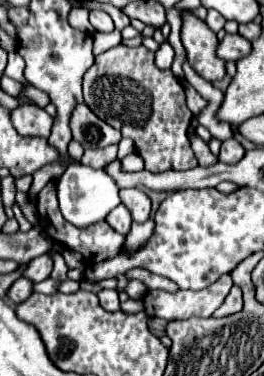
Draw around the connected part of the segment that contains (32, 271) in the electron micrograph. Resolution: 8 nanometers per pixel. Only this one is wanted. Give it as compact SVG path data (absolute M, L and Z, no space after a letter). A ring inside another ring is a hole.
M45 254L45 256L37 256L31 262L27 262L27 266L23 270L23 276L37 284L37 282L49 278L51 270L53 270L53 260L51 260L49 254Z

